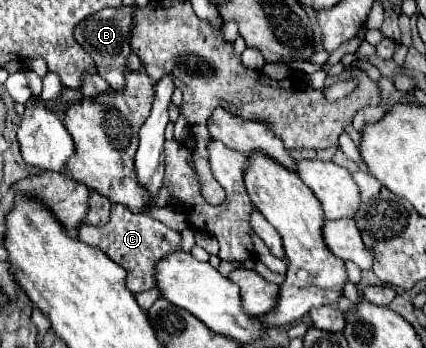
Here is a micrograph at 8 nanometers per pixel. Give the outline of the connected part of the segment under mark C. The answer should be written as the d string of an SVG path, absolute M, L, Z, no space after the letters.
M114 205L112 217L106 225L88 225L82 223L78 227L78 239L96 245L102 249L112 261L126 269L126 287L132 293L140 293L154 287L154 263L166 255L166 251L176 251L180 243L180 233L168 229L162 223L156 223L146 211L130 211L126 205Z

